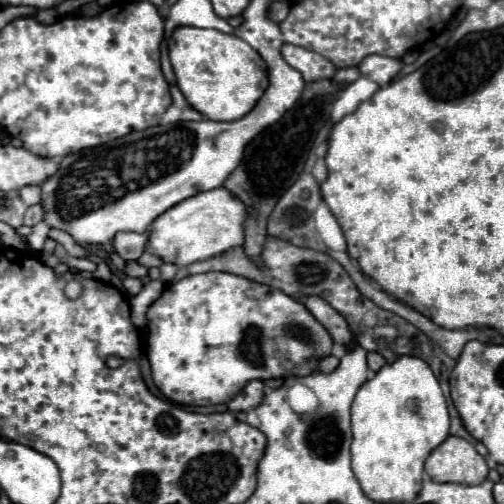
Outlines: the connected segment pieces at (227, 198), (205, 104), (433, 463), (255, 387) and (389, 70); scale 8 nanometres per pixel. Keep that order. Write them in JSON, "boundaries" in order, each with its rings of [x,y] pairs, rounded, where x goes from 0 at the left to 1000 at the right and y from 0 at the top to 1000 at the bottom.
{"boundaries":[[[[446,371],[391,383],[343,407],[335,419],[319,423],[300,442],[292,498],[315,510],[323,522],[343,522],[355,530],[391,518],[411,518],[450,494],[482,486],[486,431],[490,431],[486,407],[470,391],[462,391]]],[[[351,54],[335,85],[335,117],[371,204],[423,240],[466,240],[490,228],[530,173],[530,133],[506,97],[470,69],[427,58]]],[[[887,867],[843,915],[843,938],[867,958],[946,962],[966,950],[970,927],[938,879],[915,867]]],[[[494,756],[486,764],[486,772],[462,796],[454,796],[450,808],[458,815],[498,815],[498,812],[506,812],[506,808],[518,804],[518,792],[522,792],[526,776],[530,772],[526,772],[522,756]]],[[[732,109],[716,121],[712,141],[720,153],[732,153],[736,161],[752,169],[768,169],[800,133],[796,117],[764,113],[764,109]]]]}

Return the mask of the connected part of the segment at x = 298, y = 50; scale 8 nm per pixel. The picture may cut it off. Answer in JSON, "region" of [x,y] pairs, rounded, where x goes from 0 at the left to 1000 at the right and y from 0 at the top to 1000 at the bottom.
{"region":[[[565,85],[558,93],[558,109],[581,137],[589,137],[601,149],[609,165],[629,157],[657,157],[665,149],[665,129],[641,109],[629,109],[613,97]]]}

